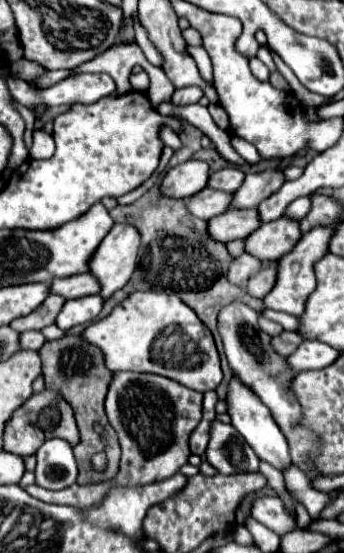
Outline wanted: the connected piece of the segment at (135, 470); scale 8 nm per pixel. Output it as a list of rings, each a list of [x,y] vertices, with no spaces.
[[[114,373],[108,395],[106,415],[110,425],[120,437],[122,457],[120,471],[112,481],[98,485],[70,485],[58,491],[44,489],[36,484],[26,487],[33,497],[48,503],[70,505],[76,509],[92,509],[100,505],[112,487],[140,487],[172,477],[188,459],[188,435],[202,417],[202,393],[188,389],[174,379],[166,379],[154,373]]]

